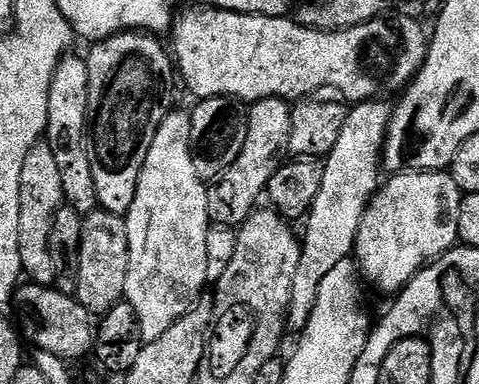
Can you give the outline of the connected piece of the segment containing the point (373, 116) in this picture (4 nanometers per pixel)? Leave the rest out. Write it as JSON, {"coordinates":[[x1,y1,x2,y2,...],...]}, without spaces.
{"coordinates":[[377,99,353,104,348,109,346,123,342,123,334,151,323,158,322,188,318,190,318,199,314,199,303,226,305,229,300,241,298,271,294,271,294,283,290,287,290,303,286,314,289,330,307,330,308,320,320,297,322,279,330,275,338,263,353,256,356,236,368,204,382,184,380,173,384,164,384,140,388,135,393,111,393,106,388,103,387,100]]}

